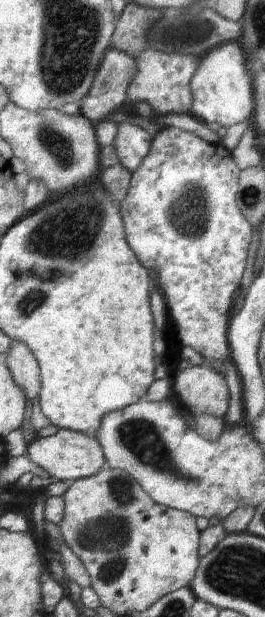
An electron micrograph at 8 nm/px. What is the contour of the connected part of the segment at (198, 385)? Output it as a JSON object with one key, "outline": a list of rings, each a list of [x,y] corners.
{"outline":[[[209,364],[189,365],[179,371],[172,384],[183,404],[195,415],[213,415],[223,419],[229,406],[229,391],[224,376]]]}

